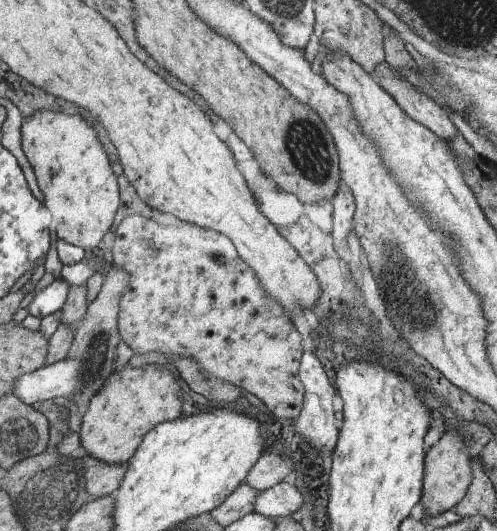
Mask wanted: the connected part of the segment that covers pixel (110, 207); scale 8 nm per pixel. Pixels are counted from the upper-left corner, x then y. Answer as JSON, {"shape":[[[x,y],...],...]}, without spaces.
{"shape":[[[36,111],[21,122],[22,149],[34,170],[39,196],[52,215],[56,237],[85,250],[102,245],[100,241],[116,217],[120,197],[96,131],[82,116],[60,111]]]}

